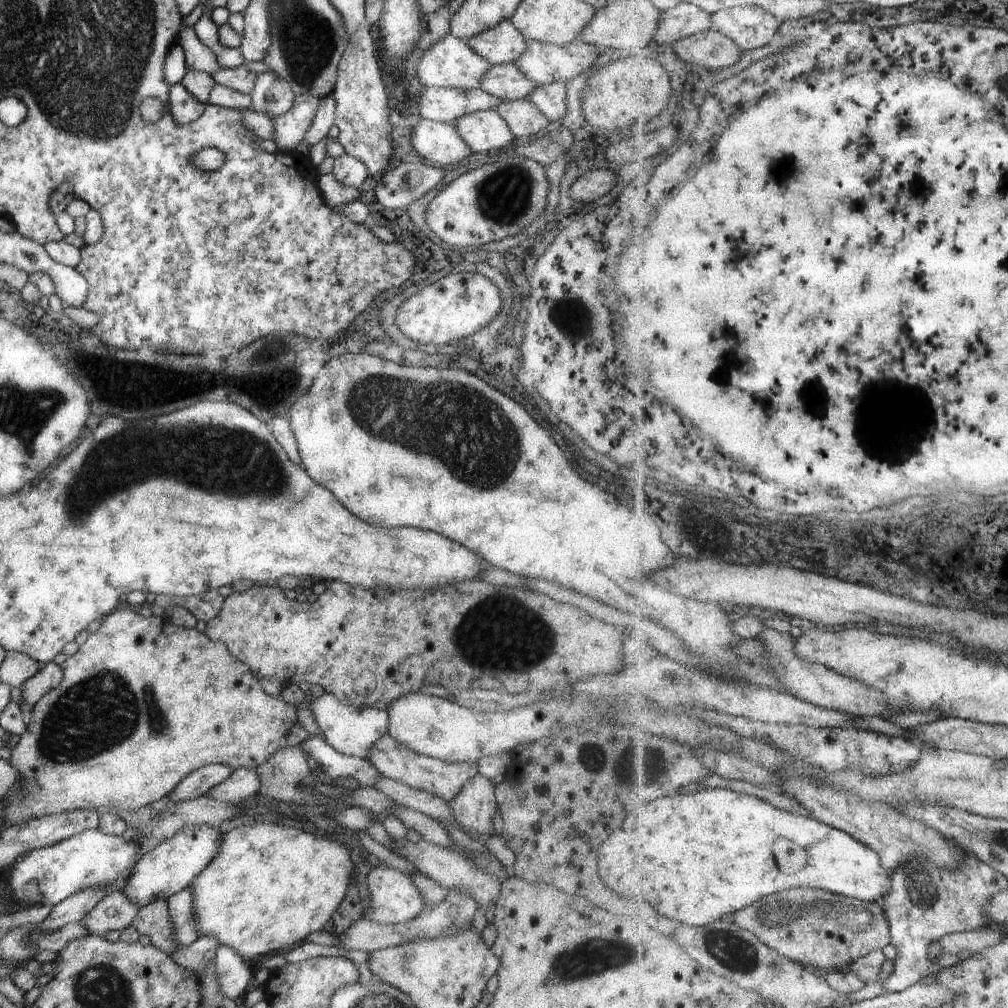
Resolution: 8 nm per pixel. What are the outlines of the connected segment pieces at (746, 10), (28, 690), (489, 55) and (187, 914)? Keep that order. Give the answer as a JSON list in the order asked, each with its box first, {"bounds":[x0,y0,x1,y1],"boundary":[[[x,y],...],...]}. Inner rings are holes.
[{"bounds":[710,6,782,52],"boundary":[[[751,6],[724,9],[710,16],[711,30],[733,40],[742,52],[769,44],[782,24],[771,12]]]},{"bounds":[21,660,62,715],"boundary":[[[52,660],[44,664],[37,670],[34,676],[25,680],[21,686],[21,711],[29,715],[29,710],[33,709],[33,704],[43,696],[49,688],[57,686],[62,678],[61,666],[56,665]]]},{"bounds":[465,19,525,65],"boundary":[[[509,19],[497,22],[492,28],[487,28],[487,30],[479,32],[479,34],[467,38],[465,42],[469,46],[469,50],[473,50],[477,56],[480,56],[491,65],[514,63],[517,60],[517,56],[525,50],[525,39],[513,28],[513,24],[509,22]]]},{"bounds":[167,885,197,947],"boundary":[[[188,885],[183,890],[175,892],[169,896],[167,911],[169,912],[169,922],[171,922],[171,940],[181,944],[181,947],[188,946],[197,937],[195,930],[195,916],[193,916],[193,898],[191,898],[191,886]]]}]

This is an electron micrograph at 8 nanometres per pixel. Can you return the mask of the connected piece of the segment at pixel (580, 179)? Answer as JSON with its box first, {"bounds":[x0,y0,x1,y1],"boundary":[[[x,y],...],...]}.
{"bounds":[569,170,615,202],"boundary":[[[589,170],[579,174],[571,186],[569,186],[569,196],[575,202],[591,202],[597,200],[599,196],[607,194],[615,184],[615,174],[609,170]]]}

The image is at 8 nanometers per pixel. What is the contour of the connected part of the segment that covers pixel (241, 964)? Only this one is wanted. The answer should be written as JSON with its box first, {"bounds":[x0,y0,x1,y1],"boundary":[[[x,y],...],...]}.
{"bounds":[215,944,252,1000],"boundary":[[[219,944],[215,948],[215,978],[219,984],[219,992],[231,1000],[243,997],[251,988],[249,979],[252,971],[247,960],[241,958],[241,954],[237,954],[231,946]]]}

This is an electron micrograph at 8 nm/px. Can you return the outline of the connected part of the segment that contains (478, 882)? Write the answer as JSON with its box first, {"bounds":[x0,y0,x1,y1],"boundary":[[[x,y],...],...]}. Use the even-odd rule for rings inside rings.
{"bounds":[389,839,501,917],"boundary":[[[405,839],[401,841],[393,840],[393,842],[389,842],[389,846],[392,846],[390,849],[393,854],[405,858],[419,873],[428,876],[439,886],[465,892],[467,896],[471,897],[476,902],[477,907],[481,909],[484,915],[488,917],[491,915],[491,909],[493,908],[494,900],[498,897],[501,884],[497,880],[497,877],[483,872],[478,867],[475,867],[469,859],[462,857],[460,854],[425,842],[423,839],[415,843],[410,843]]]}

